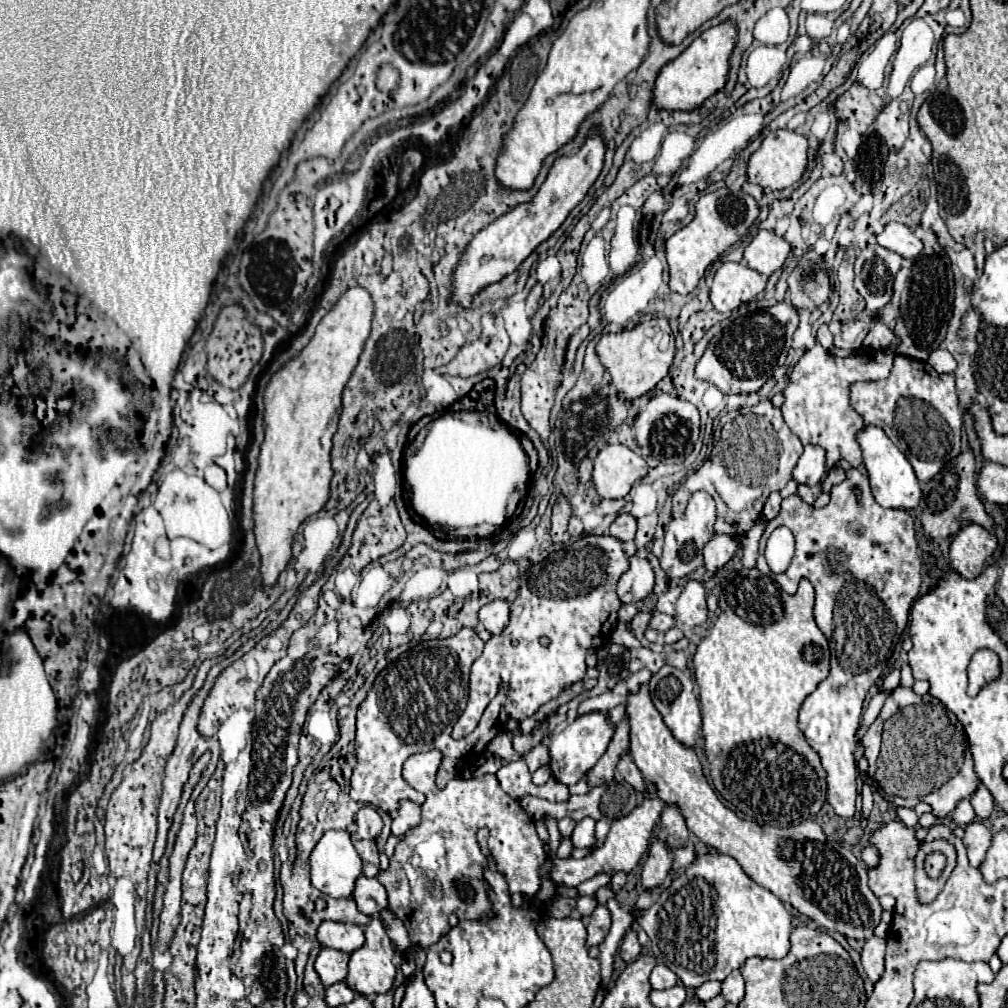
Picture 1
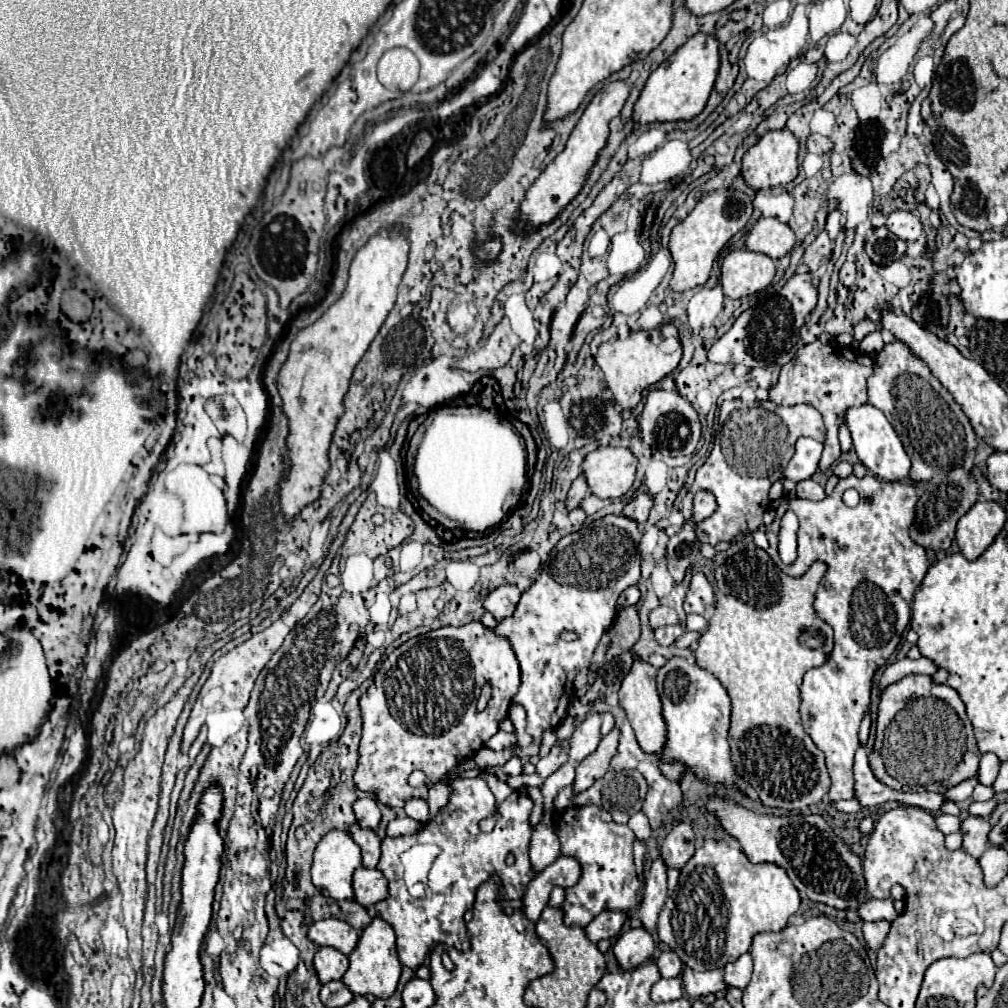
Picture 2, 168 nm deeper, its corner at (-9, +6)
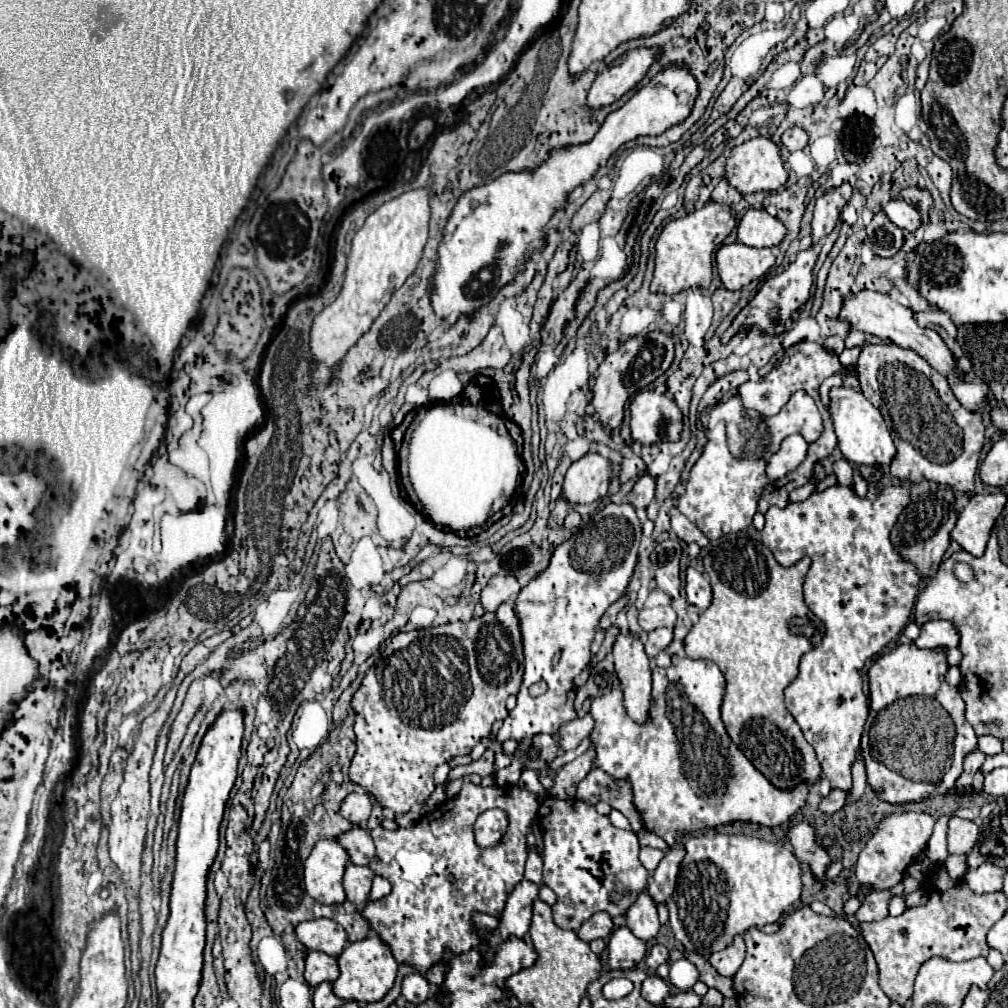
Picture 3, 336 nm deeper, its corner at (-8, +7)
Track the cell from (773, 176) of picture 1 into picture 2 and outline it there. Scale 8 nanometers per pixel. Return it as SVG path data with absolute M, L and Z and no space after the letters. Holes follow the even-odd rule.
M789 129L767 131L745 155L743 155L743 169L741 175L745 177L747 185L753 189L765 187L779 187L791 183L799 173L799 141Z

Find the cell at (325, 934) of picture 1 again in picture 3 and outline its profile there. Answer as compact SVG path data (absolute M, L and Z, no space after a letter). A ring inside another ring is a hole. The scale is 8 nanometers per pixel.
M318 918L318 920L308 920L296 926L296 938L308 948L308 950L318 950L328 956L340 956L348 938L346 932L340 924L328 918Z

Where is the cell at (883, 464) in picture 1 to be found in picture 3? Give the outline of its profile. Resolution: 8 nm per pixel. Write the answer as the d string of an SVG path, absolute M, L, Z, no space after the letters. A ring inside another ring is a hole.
M838 386L830 390L830 418L834 422L834 432L838 438L838 448L842 456L848 462L854 464L866 464L866 466L888 466L896 454L896 446L892 442L892 436L884 424L884 418L876 406L872 406L862 392L848 388L848 386Z

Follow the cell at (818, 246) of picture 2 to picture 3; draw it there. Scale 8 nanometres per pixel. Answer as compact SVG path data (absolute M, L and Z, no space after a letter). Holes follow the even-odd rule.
M848 182L826 190L822 196L816 198L814 206L814 220L812 220L812 240L820 240L826 234L830 234L836 226L836 220L840 218L842 206L850 200L852 186Z

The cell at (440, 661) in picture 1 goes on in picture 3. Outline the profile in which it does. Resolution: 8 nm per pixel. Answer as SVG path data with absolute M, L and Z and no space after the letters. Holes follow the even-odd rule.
M512 600L502 604L496 612L486 612L468 622L398 632L382 650L382 682L374 682L372 666L352 698L356 712L356 754L348 770L350 780L374 794L378 804L394 810L394 814L406 814L414 806L422 806L434 792L436 766L454 756L468 754L490 734L496 720L508 716L506 698L518 692L522 674L522 634Z

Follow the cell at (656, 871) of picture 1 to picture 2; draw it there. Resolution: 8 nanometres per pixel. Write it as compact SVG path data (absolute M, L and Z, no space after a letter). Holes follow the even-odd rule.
M663 857L651 863L649 873L645 875L645 891L643 903L637 911L637 917L643 921L647 931L653 931L657 925L657 915L667 899L667 865L663 865Z

